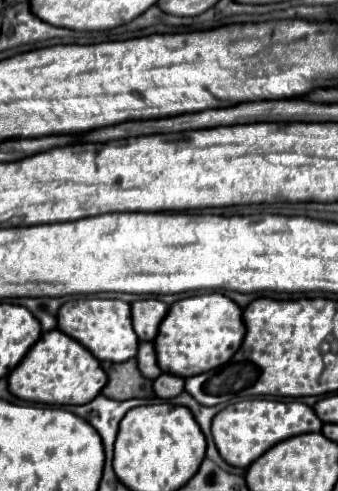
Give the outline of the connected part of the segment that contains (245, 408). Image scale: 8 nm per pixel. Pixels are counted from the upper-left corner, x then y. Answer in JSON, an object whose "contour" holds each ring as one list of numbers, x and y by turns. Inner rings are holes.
{"contour":[[242,400,226,406,214,416,212,436,220,456,238,468,248,468,256,458,260,458,274,444,308,432,320,432,322,420,314,410,302,402,278,402,278,400]]}

